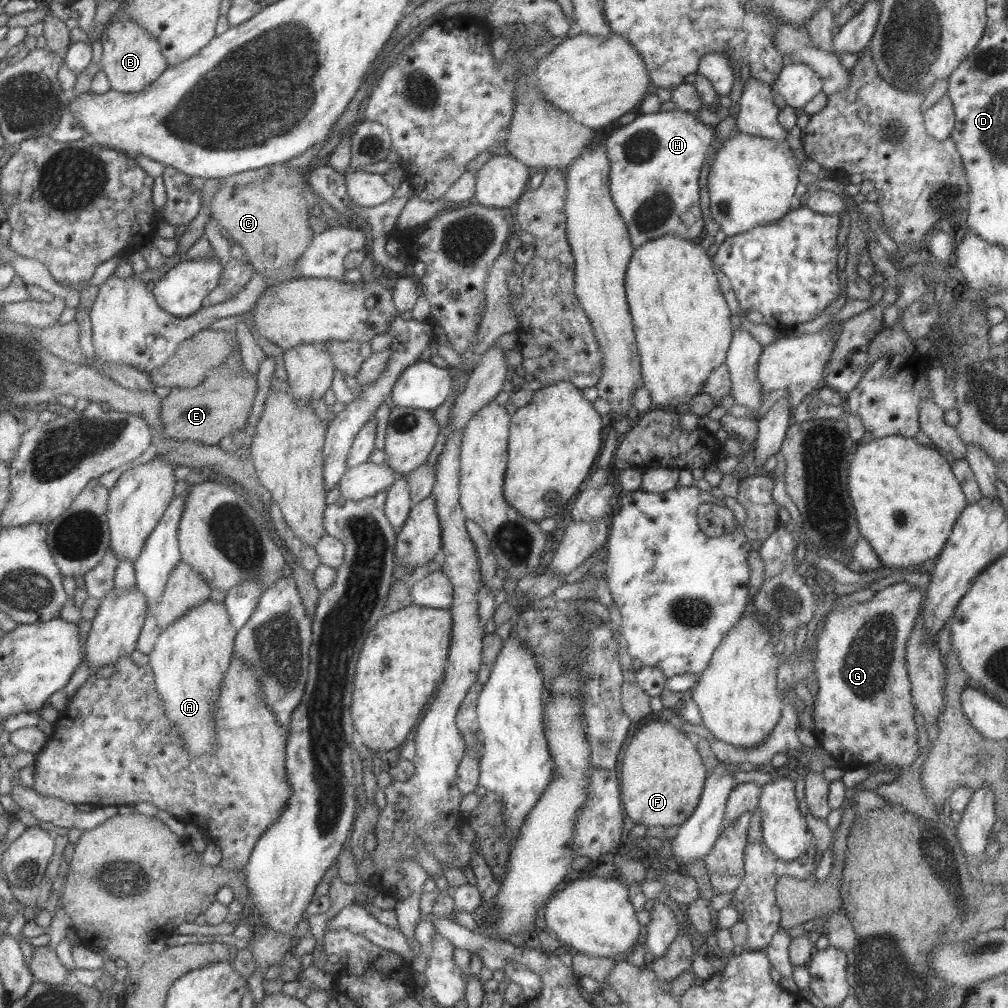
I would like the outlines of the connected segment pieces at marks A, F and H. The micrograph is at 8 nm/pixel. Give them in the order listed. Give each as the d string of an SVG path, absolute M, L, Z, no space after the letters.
M207 597L161 629L148 654L148 665L166 717L178 726L182 745L191 757L201 756L212 745L216 727L212 721L214 700L229 667L235 633L224 603Z
M653 721L636 727L627 746L619 772L621 802L627 818L648 827L685 822L699 802L707 773L694 739L685 736L674 722Z
M673 108L637 113L633 121L605 139L610 198L627 227L633 248L665 233L693 239L704 230L697 178L715 142L713 134L714 127L703 125L691 111Z

